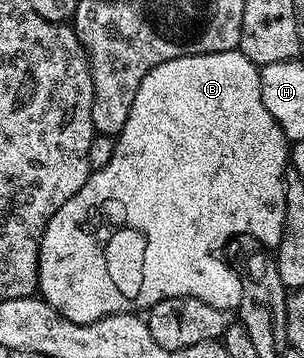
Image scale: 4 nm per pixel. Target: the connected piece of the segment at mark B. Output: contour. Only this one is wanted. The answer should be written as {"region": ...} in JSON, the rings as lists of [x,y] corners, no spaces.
{"region":[[[240,50],[205,52],[199,56],[181,56],[160,62],[160,66],[144,74],[144,82],[140,82],[140,90],[136,90],[136,99],[132,102],[132,111],[128,113],[128,122],[124,122],[124,130],[120,130],[114,141],[108,166],[93,169],[84,186],[80,186],[80,190],[72,194],[72,198],[68,198],[68,202],[64,202],[56,214],[52,214],[38,247],[38,292],[41,299],[68,318],[68,322],[77,324],[96,322],[117,312],[142,314],[160,301],[177,296],[191,296],[200,302],[208,302],[208,306],[213,308],[237,309],[242,297],[242,276],[230,269],[229,262],[222,257],[222,251],[233,236],[242,236],[245,232],[255,236],[266,247],[263,249],[277,249],[284,230],[287,171],[288,141],[276,118],[272,118],[264,106],[264,98],[260,94],[259,65],[253,64]]]}

